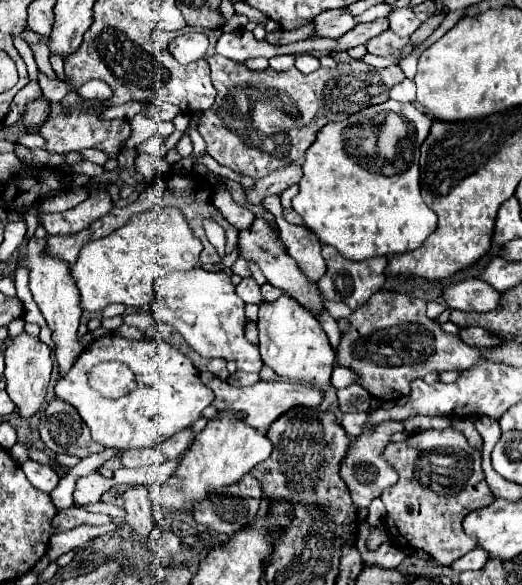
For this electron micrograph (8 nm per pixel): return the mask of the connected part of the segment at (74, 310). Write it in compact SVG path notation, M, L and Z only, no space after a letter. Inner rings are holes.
M31 238L27 242L27 246L21 250L21 254L25 254L25 264L29 266L31 274L29 274L29 288L33 294L33 300L37 302L39 310L43 312L47 326L53 332L53 342L55 342L55 360L59 364L59 376L65 376L69 372L69 368L75 364L75 360L79 358L79 354L85 350L85 346L79 342L79 320L81 320L81 306L79 306L79 290L73 282L73 276L69 272L69 266L59 260L59 258L51 258L51 256L43 256L43 248L45 248L45 240L39 238Z

